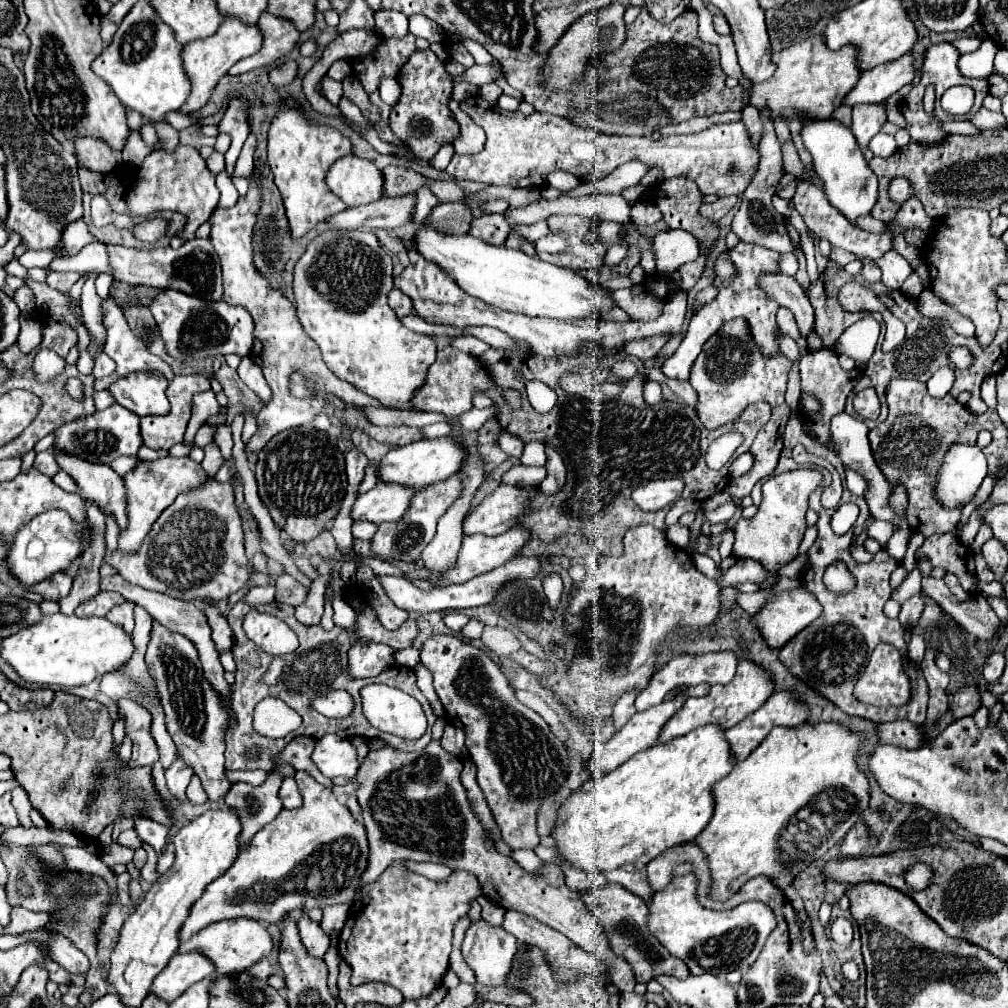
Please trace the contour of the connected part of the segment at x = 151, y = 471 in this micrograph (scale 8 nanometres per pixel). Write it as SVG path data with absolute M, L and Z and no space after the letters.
M167 456L153 462L137 460L137 466L128 473L128 479L124 481L127 489L126 510L129 514L129 526L119 536L119 548L125 552L135 552L141 546L143 538L147 536L151 524L161 516L165 508L169 508L175 502L177 494L187 494L191 490L197 490L205 480L207 480L205 470L189 456L185 458Z

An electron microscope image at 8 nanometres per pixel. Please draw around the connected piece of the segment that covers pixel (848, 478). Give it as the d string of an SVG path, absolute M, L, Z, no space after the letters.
M845 466L845 484L853 494L859 494L859 496L863 496L863 492L867 488L867 482L863 480L863 476L857 474L855 470L849 470L847 466Z

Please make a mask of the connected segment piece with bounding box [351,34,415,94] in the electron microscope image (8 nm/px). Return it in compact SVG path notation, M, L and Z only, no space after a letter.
M405 34L403 38L381 38L379 46L365 54L351 58L355 78L361 82L367 94L375 92L381 78L397 76L399 68L415 52L415 36Z

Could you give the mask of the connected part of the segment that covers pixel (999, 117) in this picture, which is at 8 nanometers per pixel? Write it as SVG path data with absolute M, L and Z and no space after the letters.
M981 108L977 114L973 114L969 118L971 124L975 124L979 130L985 130L985 128L1001 128L1001 126L1007 126L1005 122L1005 116L1001 112L989 112L985 108Z

